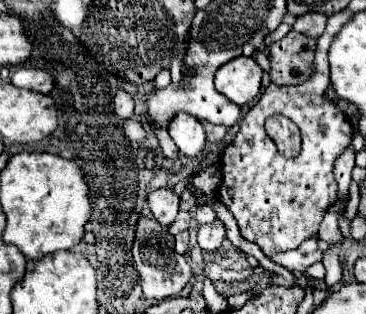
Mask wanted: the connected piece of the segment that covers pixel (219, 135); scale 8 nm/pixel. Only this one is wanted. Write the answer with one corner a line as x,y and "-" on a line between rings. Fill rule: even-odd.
200,120
200,122
202,122
202,126
204,126
204,130
206,130
206,138
208,138
208,142
218,144
218,142
224,140
224,136
226,136
226,132
228,132
226,126
214,126
214,124
206,122
206,120

